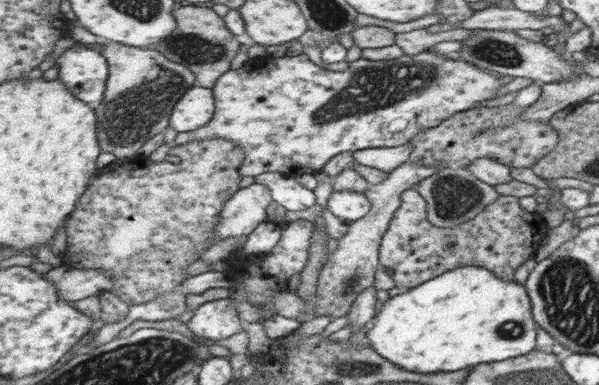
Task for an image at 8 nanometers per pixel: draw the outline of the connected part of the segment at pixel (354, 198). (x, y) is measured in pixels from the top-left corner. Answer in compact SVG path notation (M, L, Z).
M353 190L332 191L325 209L346 223L363 217L371 207L370 200L364 193Z

